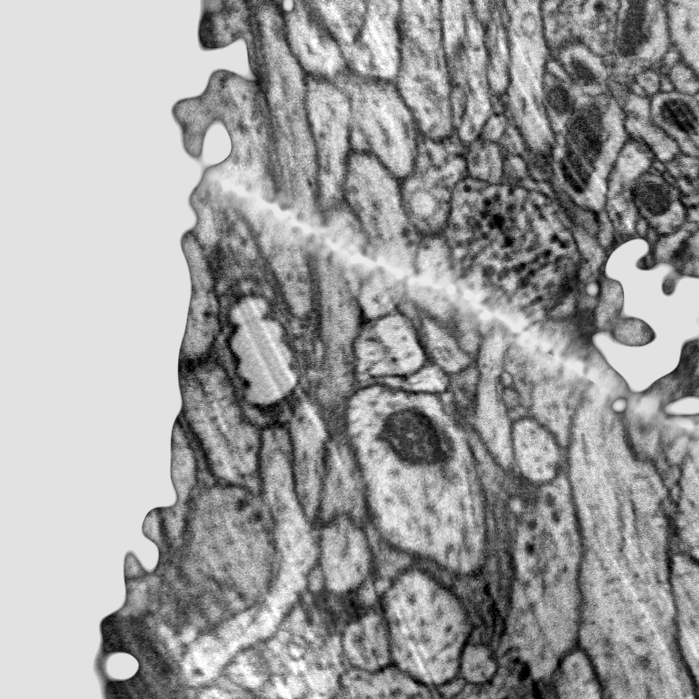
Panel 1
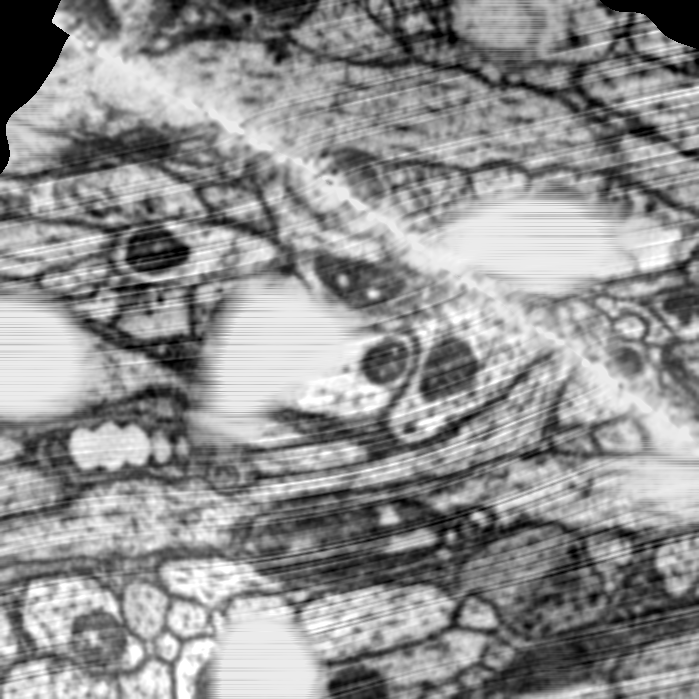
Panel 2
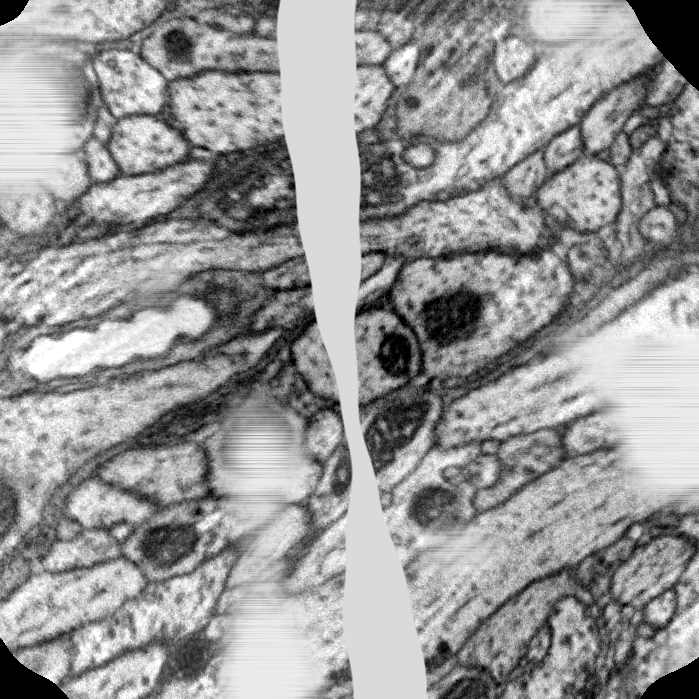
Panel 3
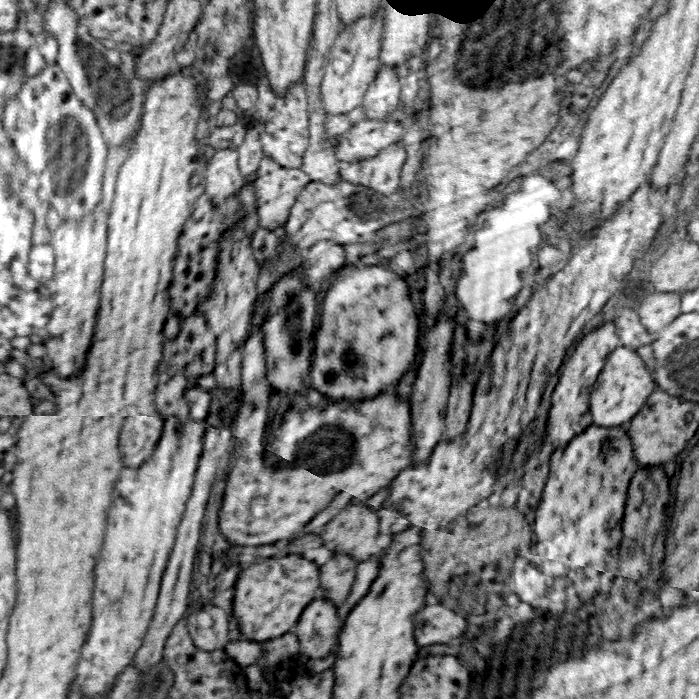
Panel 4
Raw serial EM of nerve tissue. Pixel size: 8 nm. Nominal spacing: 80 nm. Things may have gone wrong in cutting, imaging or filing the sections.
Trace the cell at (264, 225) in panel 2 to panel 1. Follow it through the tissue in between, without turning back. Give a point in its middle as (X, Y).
(434, 258)

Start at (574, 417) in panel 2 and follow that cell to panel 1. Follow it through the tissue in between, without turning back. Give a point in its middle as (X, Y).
(428, 636)

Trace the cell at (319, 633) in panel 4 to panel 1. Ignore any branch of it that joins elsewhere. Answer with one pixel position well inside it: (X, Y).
(367, 645)

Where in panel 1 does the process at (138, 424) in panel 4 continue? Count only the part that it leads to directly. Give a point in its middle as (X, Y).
(536, 453)

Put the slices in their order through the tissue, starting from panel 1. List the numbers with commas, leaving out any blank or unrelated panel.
1, 4, 3, 2

